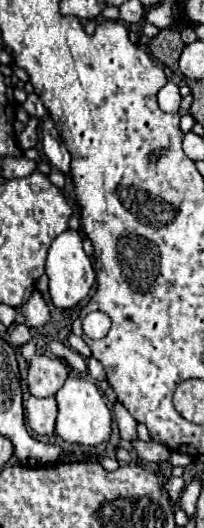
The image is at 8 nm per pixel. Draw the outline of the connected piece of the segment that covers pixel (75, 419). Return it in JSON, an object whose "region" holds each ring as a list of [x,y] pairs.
{"region":[[[70,373],[62,389],[56,393],[58,399],[58,421],[56,421],[56,433],[64,443],[78,445],[78,447],[98,447],[106,443],[112,435],[112,413],[104,403],[104,397],[100,395],[98,387],[92,381],[86,381],[78,377],[76,373]]]}

